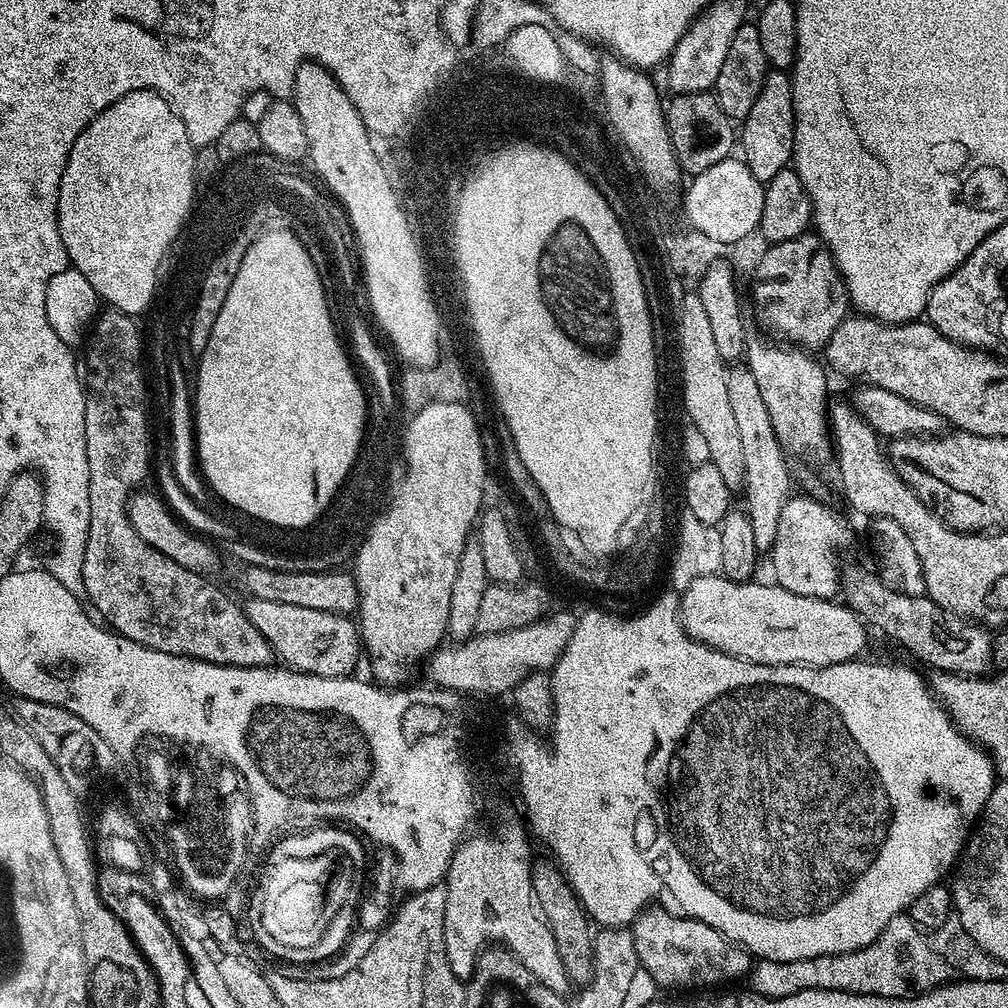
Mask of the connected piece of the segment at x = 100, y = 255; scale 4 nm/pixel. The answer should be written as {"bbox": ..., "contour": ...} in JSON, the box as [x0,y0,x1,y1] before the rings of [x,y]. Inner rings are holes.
{"bbox":[56,88,192,318],"contour":[[[145,88],[134,90],[130,94],[118,98],[110,106],[106,106],[106,110],[99,112],[78,134],[78,138],[66,158],[66,166],[62,170],[62,178],[60,179],[58,210],[56,211],[58,226],[62,234],[62,242],[66,246],[69,265],[77,268],[82,274],[82,278],[86,278],[86,282],[90,282],[90,286],[94,286],[97,297],[103,303],[105,300],[105,305],[108,308],[117,308],[118,311],[136,318],[139,317],[139,312],[140,315],[147,313],[153,303],[152,295],[156,292],[156,275],[162,272],[162,265],[169,255],[167,246],[170,242],[174,242],[175,235],[179,233],[181,217],[184,216],[184,210],[188,207],[188,196],[191,191],[191,149],[192,143],[186,134],[186,126],[182,126],[178,114],[174,114],[174,110],[170,110],[168,103],[157,92],[151,92]]]}

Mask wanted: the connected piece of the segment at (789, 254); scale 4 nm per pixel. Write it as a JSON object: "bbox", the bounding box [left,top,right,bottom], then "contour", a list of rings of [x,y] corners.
{"bbox":[752,231,850,350],"contour":[[[806,231],[798,238],[790,238],[765,249],[756,264],[756,273],[752,276],[752,304],[756,307],[756,316],[760,319],[761,326],[769,328],[773,337],[801,350],[823,349],[834,330],[838,330],[838,326],[850,312],[848,289],[844,287],[844,279],[840,277],[840,271],[832,261],[828,247],[821,242],[819,236]]]}

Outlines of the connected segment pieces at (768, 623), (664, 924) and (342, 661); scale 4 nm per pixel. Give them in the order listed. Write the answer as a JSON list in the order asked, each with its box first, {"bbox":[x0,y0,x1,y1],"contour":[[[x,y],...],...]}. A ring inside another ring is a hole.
[{"bbox":[680,574,868,668],"contour":[[[723,574],[695,578],[680,596],[680,624],[684,627],[684,633],[688,635],[691,640],[697,640],[700,644],[710,646],[719,652],[725,652],[727,656],[736,656],[739,660],[748,660],[752,664],[805,664],[808,668],[825,668],[826,666],[841,664],[847,660],[857,659],[857,657],[863,653],[860,651],[863,650],[864,643],[868,640],[867,634],[864,633],[864,631],[866,631],[866,625],[860,617],[855,616],[854,613],[848,609],[847,604],[837,602],[835,599],[819,600],[818,598],[806,598],[802,594],[790,594],[790,590],[781,588],[780,585],[775,582],[769,582],[769,584],[756,583],[757,582],[745,582],[739,584],[733,580],[728,580]]]},{"bbox":[630,906,754,989],"contour":[[[664,906],[645,908],[632,921],[630,931],[637,965],[648,972],[661,989],[704,988],[707,984],[724,986],[727,980],[740,980],[743,976],[745,979],[754,965],[752,953],[727,940],[721,932],[714,930],[714,926],[673,914]]]},{"bbox":[243,599,362,677],"contour":[[[249,599],[243,605],[243,612],[254,624],[257,630],[270,642],[273,653],[280,656],[285,665],[291,666],[297,672],[307,672],[309,676],[347,676],[351,677],[352,672],[362,660],[362,641],[358,631],[358,624],[351,615],[343,616],[337,612],[326,610],[310,610],[307,606],[289,606],[287,602],[266,602],[265,600]]]}]

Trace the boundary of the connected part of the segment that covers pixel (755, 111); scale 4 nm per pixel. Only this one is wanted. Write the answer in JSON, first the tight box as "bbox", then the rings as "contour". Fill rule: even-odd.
{"bbox":[738,70,795,182],"contour":[[[784,70],[769,71],[762,90],[758,90],[758,98],[754,98],[754,106],[750,106],[750,114],[746,114],[738,128],[738,152],[754,178],[767,182],[778,170],[791,165],[795,125],[791,75]]]}

